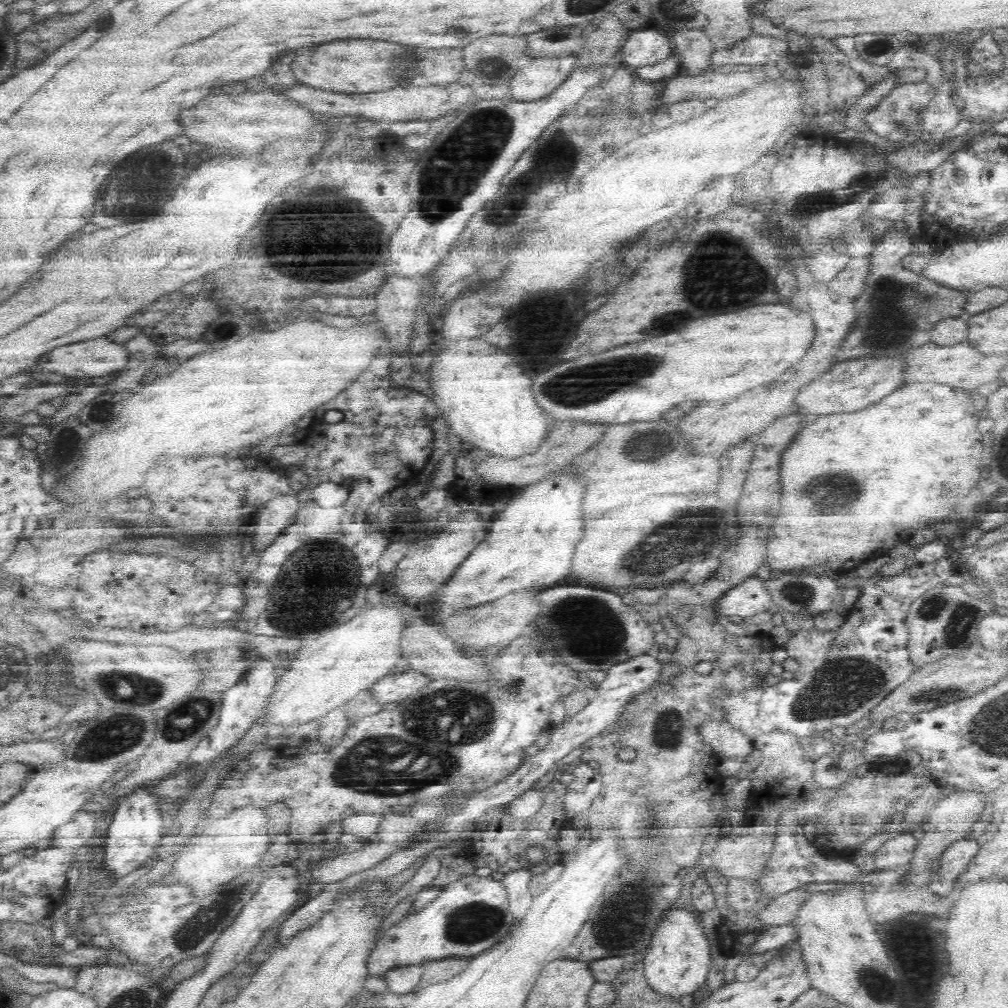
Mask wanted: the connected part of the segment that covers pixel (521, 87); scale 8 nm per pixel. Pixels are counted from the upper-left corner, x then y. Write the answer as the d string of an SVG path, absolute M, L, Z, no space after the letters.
M521 56L515 76L504 81L516 100L534 100L556 88L575 67L576 59L568 56Z

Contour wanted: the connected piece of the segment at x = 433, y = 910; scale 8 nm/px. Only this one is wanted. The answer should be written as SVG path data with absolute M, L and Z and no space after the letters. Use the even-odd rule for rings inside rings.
M478 873L463 876L460 880L442 887L442 890L424 905L421 910L410 912L406 917L387 928L375 948L372 949L367 964L370 974L378 978L376 982L382 982L386 973L398 967L423 964L448 956L471 957L482 950L488 950L492 944L496 944L498 940L506 936L506 930L510 930L510 924L516 920L514 914L510 913L510 901L508 901L506 887L490 876L480 877Z

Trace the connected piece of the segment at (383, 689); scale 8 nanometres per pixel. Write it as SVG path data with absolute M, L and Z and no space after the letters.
M406 672L406 674L390 674L386 678L382 678L380 682L376 682L370 688L372 700L386 705L388 703L400 702L406 696L410 696L412 692L420 690L422 686L429 684L429 678L424 678L418 672Z

